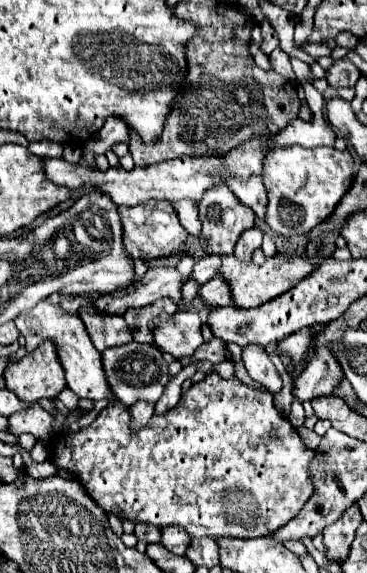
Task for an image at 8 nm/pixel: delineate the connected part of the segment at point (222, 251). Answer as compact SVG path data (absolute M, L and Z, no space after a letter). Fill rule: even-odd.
M222 183L212 187L210 191L206 191L206 195L202 197L200 203L200 221L202 221L202 231L198 235L200 239L200 247L204 249L204 253L216 253L216 255L230 255L234 251L234 245L238 241L238 237L254 227L254 211L250 211L250 207L246 207L244 203L238 201L238 197Z

